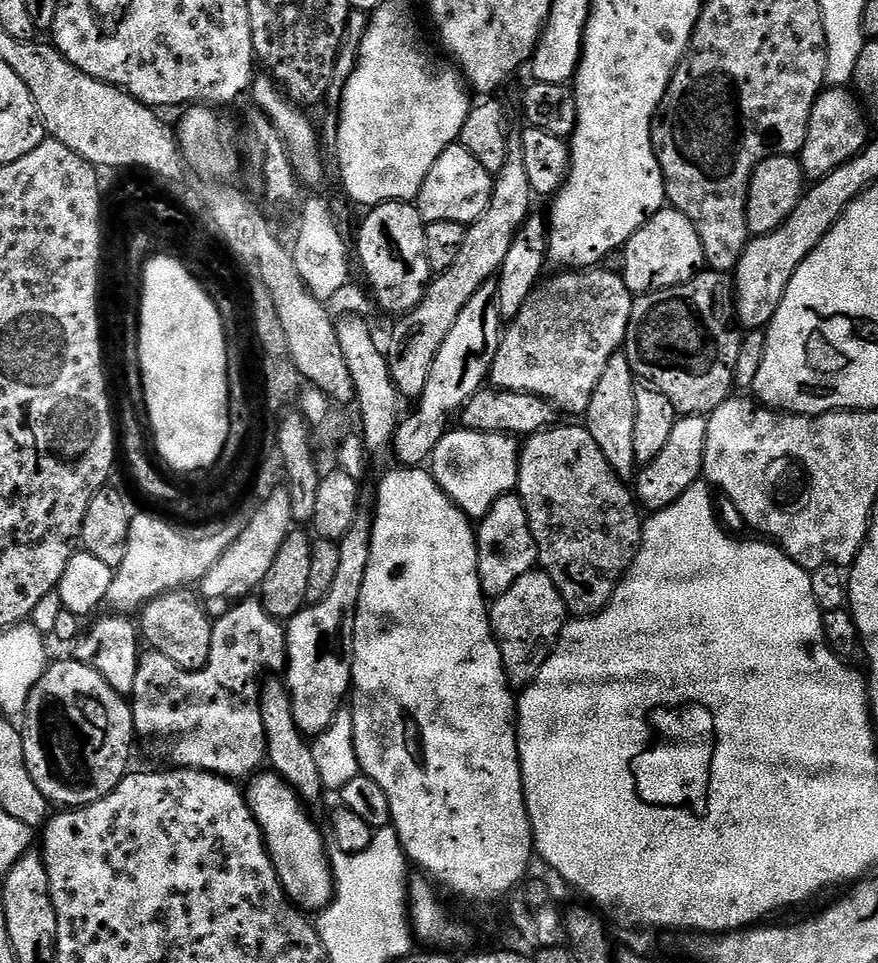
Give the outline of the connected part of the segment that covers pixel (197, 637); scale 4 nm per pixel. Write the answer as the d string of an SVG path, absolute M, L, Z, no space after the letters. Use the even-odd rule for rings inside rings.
M188 590L167 592L145 604L138 616L138 628L155 651L166 654L179 668L203 668L210 658L213 621L199 603L192 601L190 593Z

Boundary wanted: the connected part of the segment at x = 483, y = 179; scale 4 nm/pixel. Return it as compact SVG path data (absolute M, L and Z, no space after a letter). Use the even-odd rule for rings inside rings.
M457 142L442 150L442 154L438 154L438 162L430 166L430 174L426 174L414 203L425 224L458 222L467 226L482 218L482 214L486 214L486 206L490 206L493 183L493 173L488 172L486 166L482 166L482 162L478 162L474 154L470 154L470 150Z

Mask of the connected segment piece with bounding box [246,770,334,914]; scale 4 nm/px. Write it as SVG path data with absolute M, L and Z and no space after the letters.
M271 770L253 775L246 784L246 799L252 817L258 822L260 833L268 845L268 854L288 899L308 914L316 914L332 903L332 865L329 849L324 849L326 836L308 817L306 807L296 789Z

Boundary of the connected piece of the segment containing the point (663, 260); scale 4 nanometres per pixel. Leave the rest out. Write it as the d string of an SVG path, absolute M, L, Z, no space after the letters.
M665 206L659 212L655 212L629 238L627 244L623 247L623 251L625 254L623 278L626 286L636 296L644 296L648 292L661 292L667 288L673 288L679 284L690 282L705 267L702 238L698 234L698 230L694 230L694 222L690 222L690 218L686 218L686 214L682 214L678 209L671 206Z

